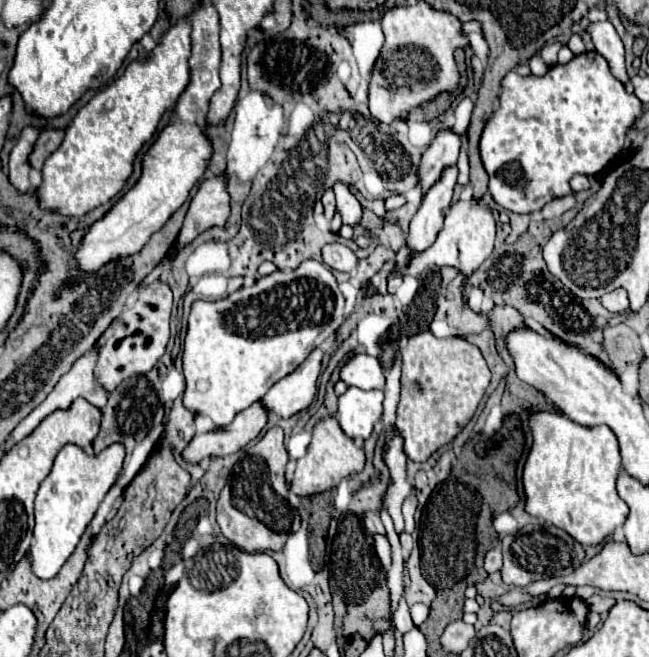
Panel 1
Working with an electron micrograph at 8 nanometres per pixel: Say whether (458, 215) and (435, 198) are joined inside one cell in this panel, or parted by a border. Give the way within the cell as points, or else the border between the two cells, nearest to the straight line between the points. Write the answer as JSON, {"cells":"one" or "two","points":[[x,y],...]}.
{"cells":"two","points":[[408,252],[423,251],[426,250],[426,247],[433,244],[434,239],[437,239],[438,231],[441,231],[442,223],[452,203]]}

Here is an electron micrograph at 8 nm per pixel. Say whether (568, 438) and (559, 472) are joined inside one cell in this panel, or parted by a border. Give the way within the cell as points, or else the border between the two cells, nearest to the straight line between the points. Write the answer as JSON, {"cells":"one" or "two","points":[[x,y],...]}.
{"cells":"one","points":[[563,455]]}

